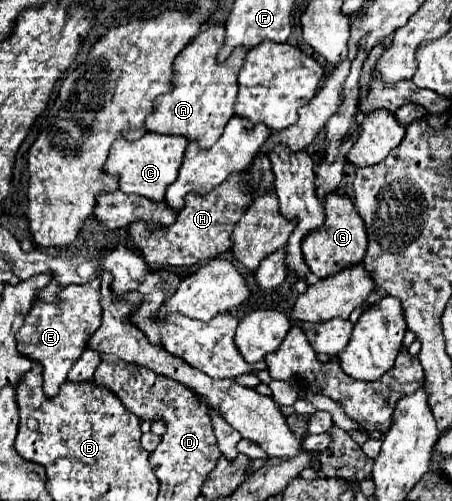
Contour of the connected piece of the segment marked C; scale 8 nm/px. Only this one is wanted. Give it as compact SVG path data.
M146 132L140 140L128 142L126 138L120 138L118 142L112 144L110 156L104 164L106 172L118 174L120 176L120 188L124 192L134 192L140 196L146 196L154 202L164 200L166 188L176 180L178 170L184 162L188 138L184 136L172 136L172 134L156 134L156 132Z

